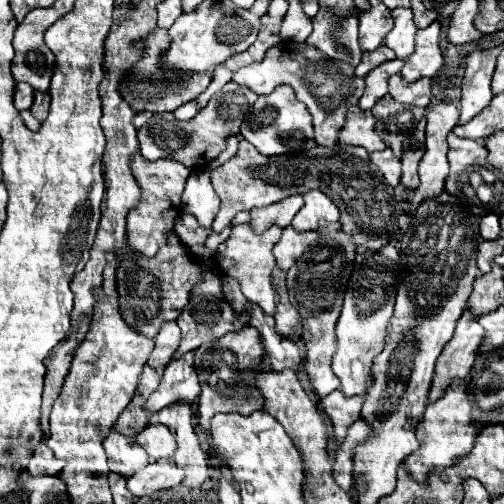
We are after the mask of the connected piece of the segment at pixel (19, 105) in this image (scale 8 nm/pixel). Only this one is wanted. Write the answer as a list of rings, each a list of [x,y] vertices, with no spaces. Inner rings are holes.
[[[21,82],[21,84],[17,84],[17,88],[15,88],[15,108],[17,110],[25,110],[25,108],[31,108],[31,104],[33,104],[33,88],[29,86],[29,84],[25,84],[25,82]]]

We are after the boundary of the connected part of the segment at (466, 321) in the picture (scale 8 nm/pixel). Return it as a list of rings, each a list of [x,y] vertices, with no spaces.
[[[465,312],[457,322],[453,338],[445,344],[435,364],[435,380],[431,382],[429,402],[435,402],[439,396],[443,396],[453,380],[465,380],[469,376],[483,334],[485,330],[477,318],[471,312]]]

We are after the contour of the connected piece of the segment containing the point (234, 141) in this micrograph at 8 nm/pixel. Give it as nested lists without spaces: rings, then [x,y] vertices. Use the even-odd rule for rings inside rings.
[[[230,136],[227,138],[226,149],[221,152],[221,154],[208,165],[209,170],[213,170],[219,167],[221,164],[225,163],[227,160],[232,158],[238,149],[239,136]]]

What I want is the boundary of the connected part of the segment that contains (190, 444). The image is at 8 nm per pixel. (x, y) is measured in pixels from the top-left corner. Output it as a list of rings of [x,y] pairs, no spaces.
[[[177,404],[163,408],[157,414],[157,422],[165,424],[175,437],[177,443],[177,452],[171,462],[179,466],[189,466],[193,474],[189,474],[183,484],[189,488],[201,486],[205,478],[209,476],[209,466],[207,466],[207,455],[201,449],[198,436],[193,426],[193,412],[189,404]]]

